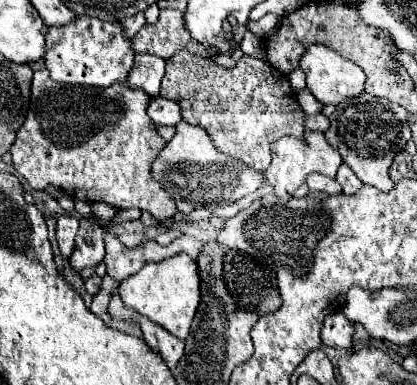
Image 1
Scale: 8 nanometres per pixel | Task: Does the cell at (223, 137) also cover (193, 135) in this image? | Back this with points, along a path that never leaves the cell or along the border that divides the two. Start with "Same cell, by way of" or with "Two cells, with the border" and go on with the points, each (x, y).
Two cells, with the border (183, 120), (206, 130), (215, 146), (221, 152), (242, 160), (249, 168), (254, 168), (256, 171), (264, 171)

